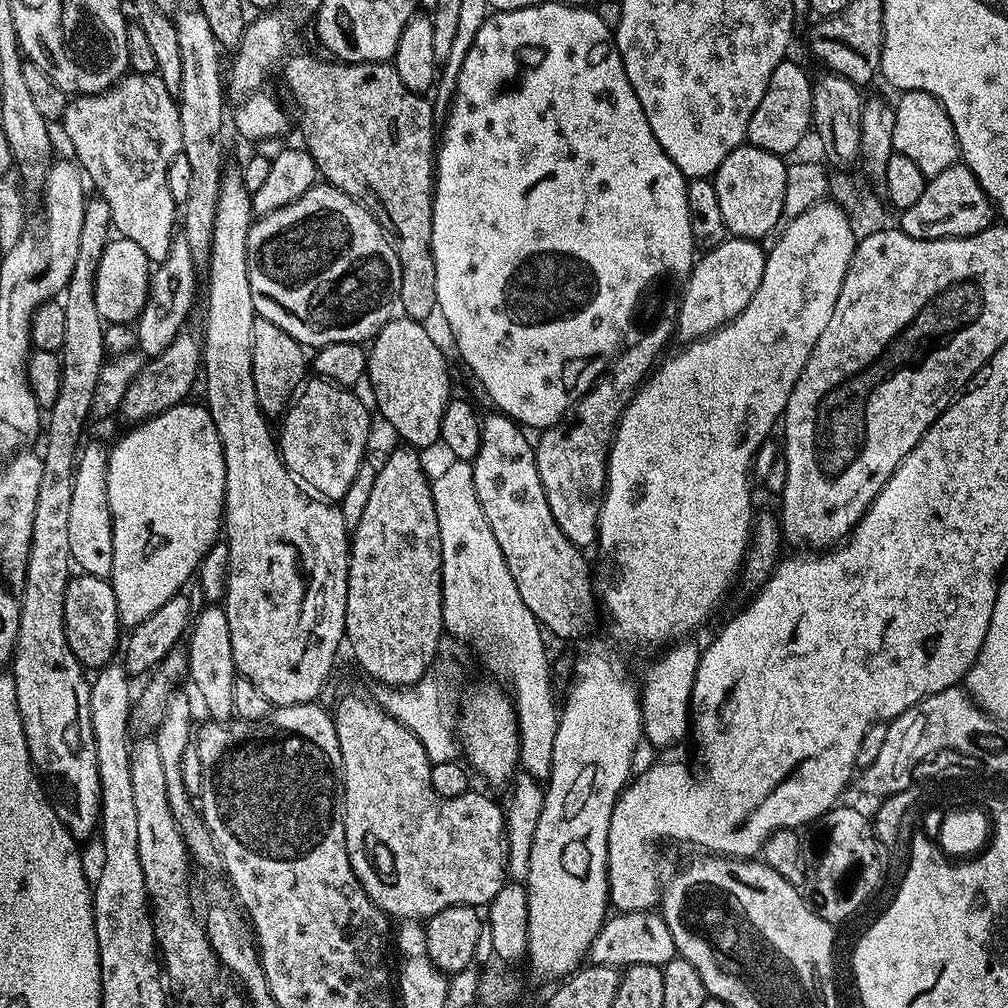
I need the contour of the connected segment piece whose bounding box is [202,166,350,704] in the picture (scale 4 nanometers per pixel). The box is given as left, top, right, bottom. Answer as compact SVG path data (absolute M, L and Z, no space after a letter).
M239 167L223 169L221 186L218 190L217 216L214 218L213 242L209 254L208 267L208 309L204 312L204 332L202 331L202 388L208 413L214 418L218 438L222 442L222 454L226 462L226 494L224 495L223 535L226 537L230 562L228 563L228 585L222 601L226 622L230 622L230 647L234 650L234 662L237 673L243 679L254 682L266 694L270 702L291 702L293 704L311 704L316 695L324 688L328 675L332 672L332 663L336 660L336 651L345 643L344 619L346 618L346 594L348 593L348 550L350 530L342 518L339 507L320 496L313 494L301 480L293 474L280 456L277 437L268 429L269 417L265 416L258 402L258 390L254 390L254 322L258 318L254 310L254 298L250 298L250 274L246 258L246 238L252 229L254 213L252 211L252 193L246 190L244 174Z

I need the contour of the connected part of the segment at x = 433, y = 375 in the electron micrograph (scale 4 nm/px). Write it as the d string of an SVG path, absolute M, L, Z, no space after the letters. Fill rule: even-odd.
M393 318L388 321L386 326L382 326L371 341L370 347L367 349L368 354L368 371L366 373L367 383L372 383L372 396L376 399L376 408L380 411L380 416L401 436L405 445L411 446L417 450L425 450L431 444L434 446L440 444L440 431L442 430L442 414L446 410L450 393L448 393L448 364L444 361L444 352L436 345L436 340L427 332L425 325L418 320L409 320L407 318Z

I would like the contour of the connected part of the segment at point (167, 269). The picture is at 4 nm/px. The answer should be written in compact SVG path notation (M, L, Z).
M183 238L173 239L170 254L155 265L148 282L148 301L139 320L135 321L136 344L145 357L151 358L162 354L180 332L185 331L188 315L192 312L192 303L196 300L197 266L190 256L190 249Z

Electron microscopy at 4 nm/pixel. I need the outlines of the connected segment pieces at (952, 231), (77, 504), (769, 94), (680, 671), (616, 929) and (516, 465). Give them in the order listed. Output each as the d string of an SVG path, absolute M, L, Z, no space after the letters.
M957 162L942 170L942 174L931 177L918 202L903 209L899 216L898 227L901 232L910 234L910 238L951 240L957 236L973 236L993 227L998 213L986 190L982 190L978 178L974 178L972 171L963 162Z
M87 444L79 453L76 472L72 475L74 494L70 498L70 554L73 565L83 575L108 578L112 574L112 515L106 498L108 454L105 445Z
M786 58L770 74L770 86L766 86L766 94L762 94L762 102L758 102L758 110L750 118L750 126L746 137L747 143L756 148L761 148L767 152L772 152L775 156L787 157L788 152L792 152L804 140L804 135L809 135L812 128L812 80L807 76L792 58Z
M676 642L665 647L664 652L644 672L644 685L638 688L640 717L644 723L643 739L660 748L676 744L690 732L690 705L694 674L698 670L701 649L688 642Z
M617 911L605 919L602 930L598 932L594 942L588 948L586 960L588 964L605 964L623 970L630 966L663 968L670 961L677 959L677 956L674 934L670 934L670 926L666 926L664 917L659 911Z
M495 415L481 419L478 454L471 461L482 514L486 514L490 530L494 530L522 602L530 606L530 614L534 614L541 628L564 640L580 636L595 618L596 608L598 612L593 569L584 561L585 553L562 534L554 514L550 514L550 502L546 502L546 490L542 478L538 478L533 441L524 437L525 429L515 420Z

